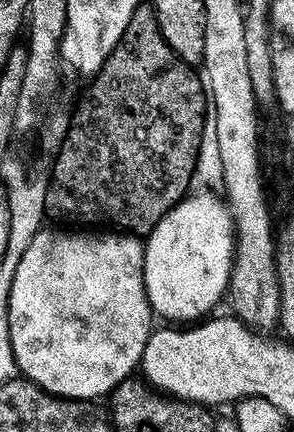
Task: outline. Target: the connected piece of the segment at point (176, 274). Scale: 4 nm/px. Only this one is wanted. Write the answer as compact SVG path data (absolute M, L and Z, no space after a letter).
M198 193L195 197L183 197L163 215L160 223L156 223L156 227L145 238L144 244L144 287L150 308L157 316L159 313L160 316L167 317L170 320L167 322L170 323L194 323L205 318L211 312L209 309L221 297L223 300L230 284L230 268L234 266L234 221L221 196Z

